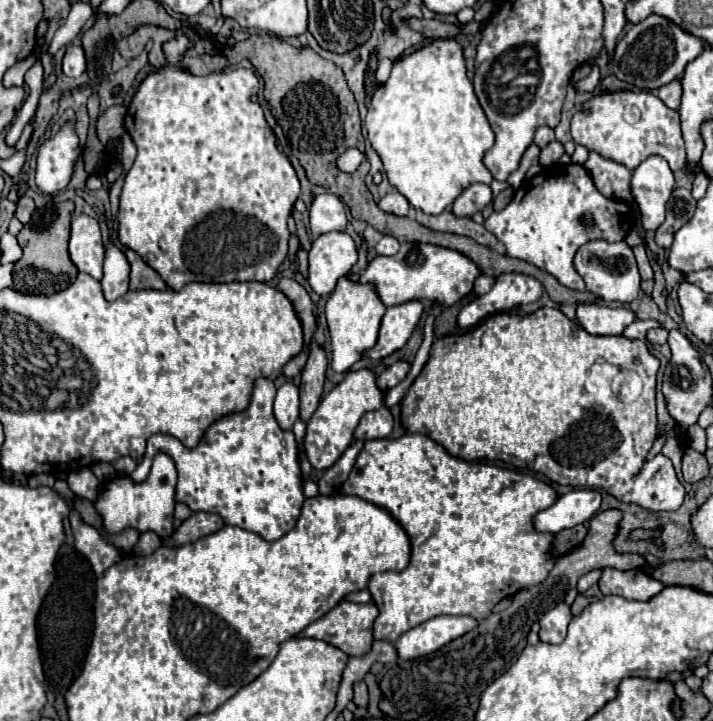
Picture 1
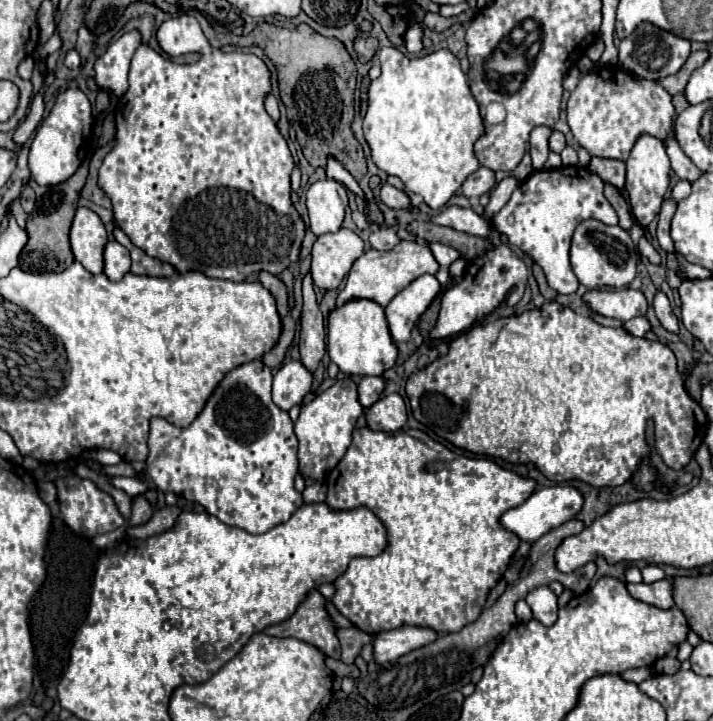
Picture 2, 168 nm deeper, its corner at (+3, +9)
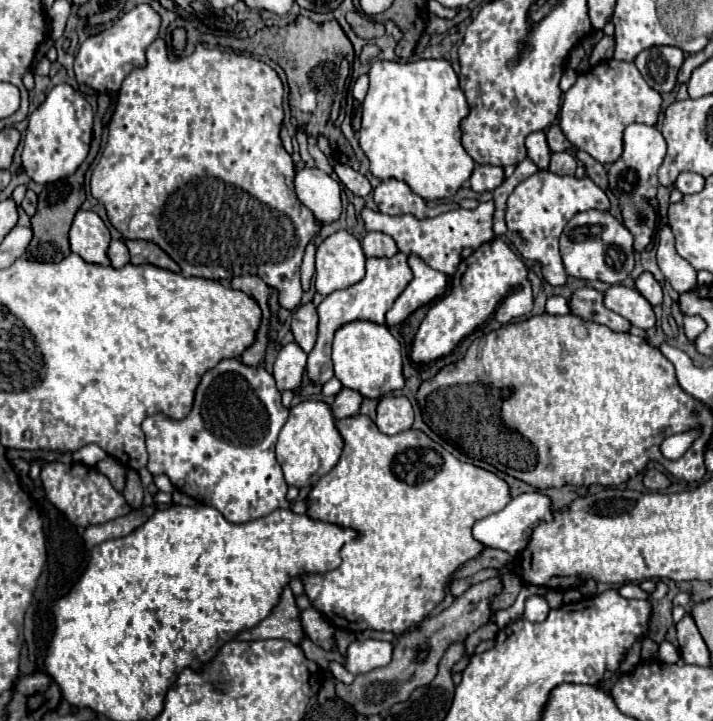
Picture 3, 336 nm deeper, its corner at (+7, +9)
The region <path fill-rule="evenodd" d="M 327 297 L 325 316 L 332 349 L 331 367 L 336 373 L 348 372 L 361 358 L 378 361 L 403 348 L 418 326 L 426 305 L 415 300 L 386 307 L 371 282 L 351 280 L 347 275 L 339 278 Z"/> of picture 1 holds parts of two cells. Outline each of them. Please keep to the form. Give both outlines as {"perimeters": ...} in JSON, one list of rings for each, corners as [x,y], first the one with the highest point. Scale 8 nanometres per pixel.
{"perimeters":[[[[347,275],[339,278],[333,292],[327,297],[325,316],[327,316],[332,349],[331,367],[336,373],[346,373],[362,358],[364,350],[373,348],[377,343],[379,327],[382,316],[386,312],[386,306],[381,302],[371,282],[351,280]]],[[[418,300],[386,307],[382,316],[377,343],[362,353],[362,358],[369,358],[371,362],[382,360],[389,354],[403,348],[412,336],[414,328],[422,317],[426,304]]]]}

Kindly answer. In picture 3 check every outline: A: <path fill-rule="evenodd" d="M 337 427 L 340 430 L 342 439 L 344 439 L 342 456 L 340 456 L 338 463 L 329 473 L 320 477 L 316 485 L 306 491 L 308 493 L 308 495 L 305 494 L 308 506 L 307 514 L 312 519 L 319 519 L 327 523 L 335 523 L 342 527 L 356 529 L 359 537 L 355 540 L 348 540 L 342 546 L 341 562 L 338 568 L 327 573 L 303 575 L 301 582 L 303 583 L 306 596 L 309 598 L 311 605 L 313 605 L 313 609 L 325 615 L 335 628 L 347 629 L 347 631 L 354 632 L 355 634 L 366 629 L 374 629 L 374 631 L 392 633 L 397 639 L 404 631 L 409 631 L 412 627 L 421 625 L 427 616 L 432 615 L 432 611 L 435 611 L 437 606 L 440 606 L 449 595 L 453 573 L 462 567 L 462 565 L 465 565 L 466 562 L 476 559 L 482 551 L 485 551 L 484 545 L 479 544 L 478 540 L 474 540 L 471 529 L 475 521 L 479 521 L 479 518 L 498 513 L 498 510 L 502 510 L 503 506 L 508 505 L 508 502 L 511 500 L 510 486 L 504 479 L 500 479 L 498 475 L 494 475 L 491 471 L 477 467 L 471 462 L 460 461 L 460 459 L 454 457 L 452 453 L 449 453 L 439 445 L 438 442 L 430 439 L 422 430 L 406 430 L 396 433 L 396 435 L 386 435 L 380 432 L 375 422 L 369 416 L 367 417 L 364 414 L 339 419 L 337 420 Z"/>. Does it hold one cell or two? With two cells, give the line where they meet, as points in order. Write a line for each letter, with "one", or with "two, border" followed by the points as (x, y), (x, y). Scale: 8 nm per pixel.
A: one

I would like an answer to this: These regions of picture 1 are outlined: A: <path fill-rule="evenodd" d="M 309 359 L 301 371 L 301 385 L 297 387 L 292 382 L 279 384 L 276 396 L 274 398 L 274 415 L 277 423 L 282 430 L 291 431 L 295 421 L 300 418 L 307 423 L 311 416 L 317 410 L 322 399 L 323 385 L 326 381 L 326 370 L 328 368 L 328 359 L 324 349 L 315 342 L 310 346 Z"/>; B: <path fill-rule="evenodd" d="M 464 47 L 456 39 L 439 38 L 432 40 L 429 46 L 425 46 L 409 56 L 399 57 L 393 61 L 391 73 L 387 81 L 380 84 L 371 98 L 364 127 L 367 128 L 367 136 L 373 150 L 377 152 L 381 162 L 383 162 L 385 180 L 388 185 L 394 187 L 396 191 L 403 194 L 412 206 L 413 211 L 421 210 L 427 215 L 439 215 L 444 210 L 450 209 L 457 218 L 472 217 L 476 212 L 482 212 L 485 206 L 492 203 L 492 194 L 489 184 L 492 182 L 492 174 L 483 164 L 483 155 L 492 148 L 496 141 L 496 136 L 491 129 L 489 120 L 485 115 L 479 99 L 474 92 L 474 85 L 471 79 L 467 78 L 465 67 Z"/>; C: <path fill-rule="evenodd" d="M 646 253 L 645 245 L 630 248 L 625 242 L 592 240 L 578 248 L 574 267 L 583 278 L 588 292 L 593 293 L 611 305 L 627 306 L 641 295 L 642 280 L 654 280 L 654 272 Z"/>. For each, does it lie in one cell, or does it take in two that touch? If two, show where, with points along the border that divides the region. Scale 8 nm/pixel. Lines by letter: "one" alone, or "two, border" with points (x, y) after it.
A: two, border (299, 387), (299, 402), (299, 417)
B: two, border (488, 185), (481, 182), (471, 183), (452, 202), (450, 208)
C: two, border (632, 248), (639, 276), (642, 279)

